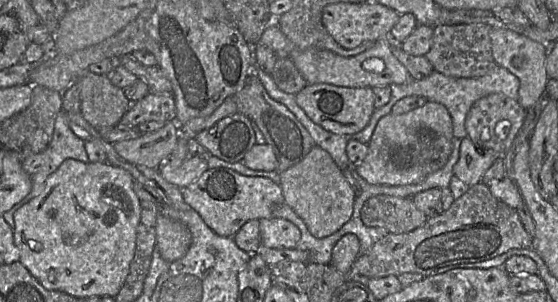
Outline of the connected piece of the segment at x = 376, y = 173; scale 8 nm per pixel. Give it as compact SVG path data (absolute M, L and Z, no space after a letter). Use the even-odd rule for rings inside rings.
M427 101L423 106L410 112L394 115L389 113L383 116L377 123L372 137L368 143L368 153L365 159L356 166L358 175L368 183L374 185L408 185L422 182L427 176L441 169L448 161L452 153L453 122L447 108L438 102ZM429 129L447 139L438 158L412 166L400 166L393 159L393 152L408 148L418 141L422 130Z

